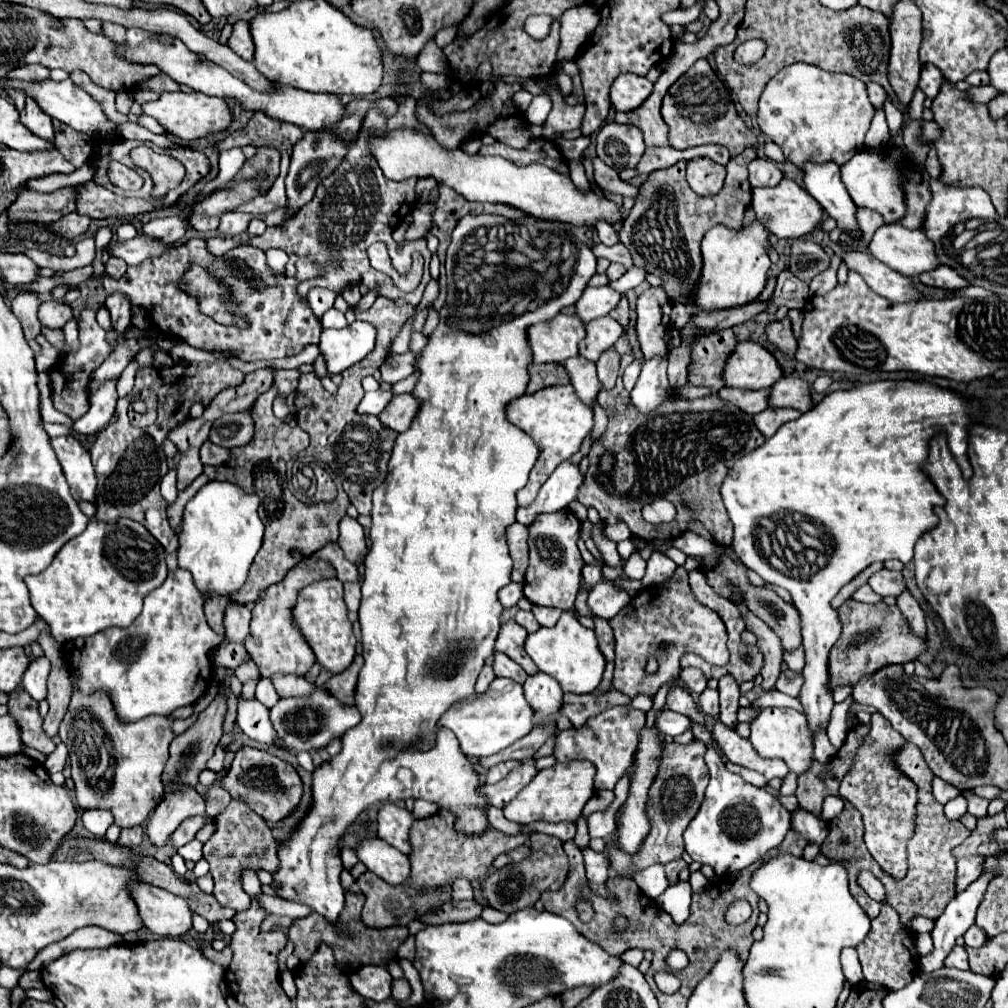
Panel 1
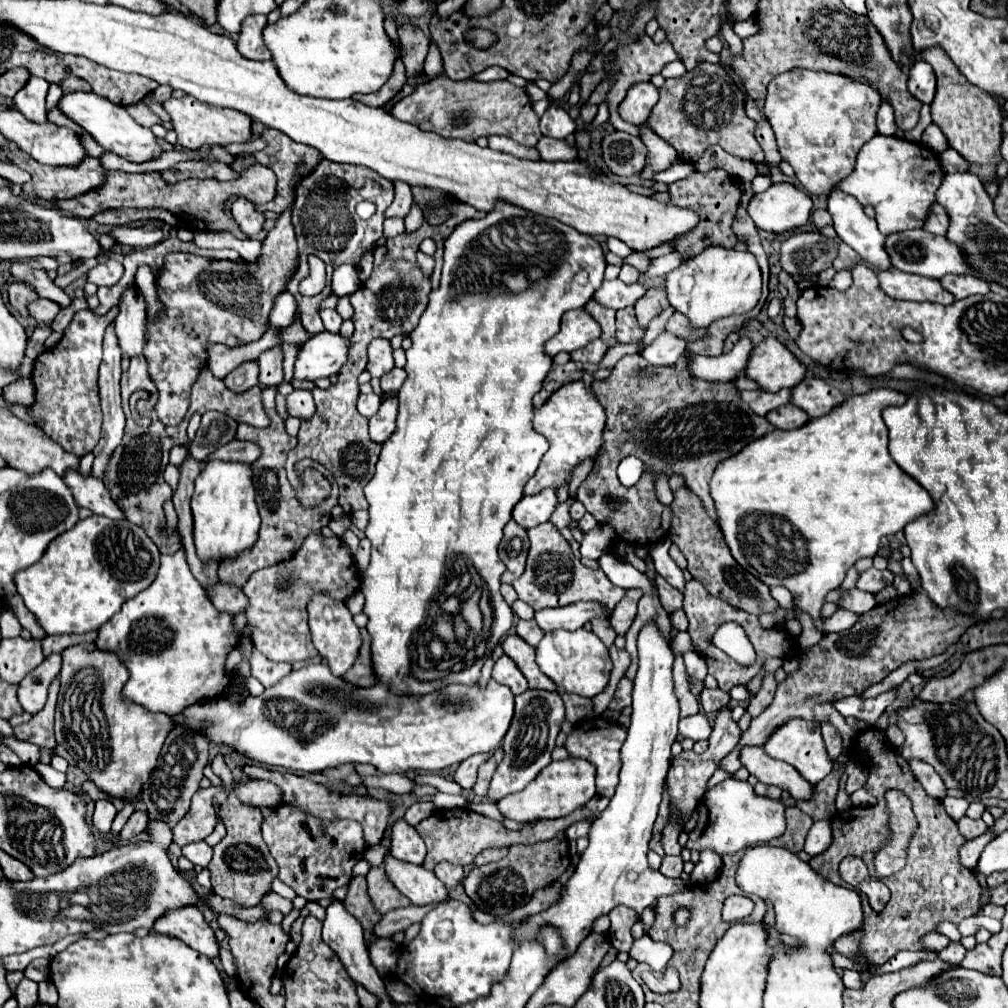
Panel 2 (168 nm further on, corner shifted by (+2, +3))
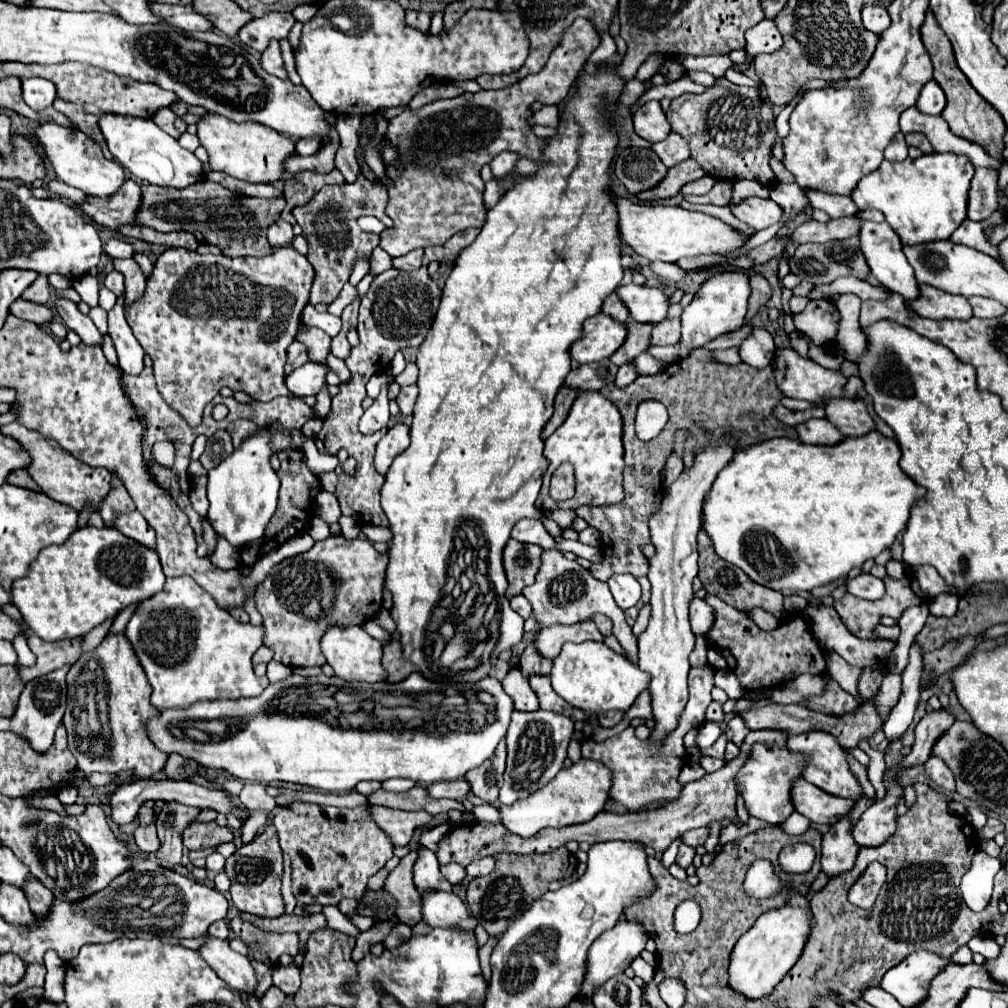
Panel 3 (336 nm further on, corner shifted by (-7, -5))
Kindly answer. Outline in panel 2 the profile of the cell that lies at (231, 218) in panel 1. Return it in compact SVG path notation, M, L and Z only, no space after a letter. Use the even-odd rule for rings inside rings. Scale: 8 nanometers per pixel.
M237 198L231 206L231 212L235 216L235 222L239 224L239 228L247 236L257 236L263 230L265 216L263 216L263 212L257 212L251 202L247 202L243 198Z

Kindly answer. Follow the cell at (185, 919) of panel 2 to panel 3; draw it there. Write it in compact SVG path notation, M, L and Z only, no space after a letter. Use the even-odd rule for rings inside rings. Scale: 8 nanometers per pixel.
M204 934L204 944L198 948L198 954L212 966L212 970L234 990L250 994L256 988L256 976L250 960L234 952L226 940Z

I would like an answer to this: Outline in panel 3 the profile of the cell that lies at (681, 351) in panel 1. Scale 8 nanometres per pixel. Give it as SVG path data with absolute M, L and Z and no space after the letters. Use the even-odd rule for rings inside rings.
M672 318L672 320L664 320L660 324L654 326L652 332L652 344L676 344L680 340L680 320Z

